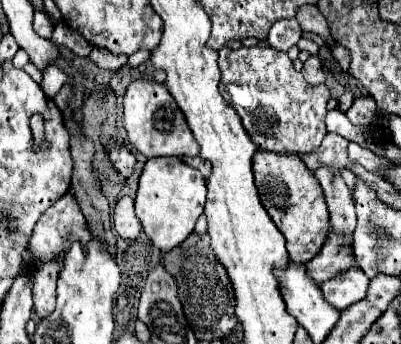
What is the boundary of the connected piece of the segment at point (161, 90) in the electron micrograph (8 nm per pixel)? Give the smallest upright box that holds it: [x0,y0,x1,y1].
[124,79,200,157]

